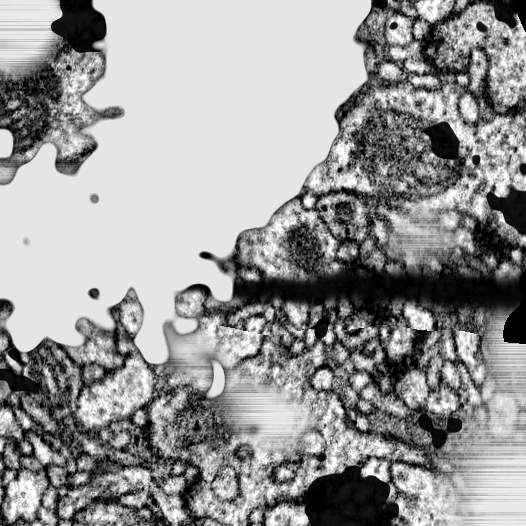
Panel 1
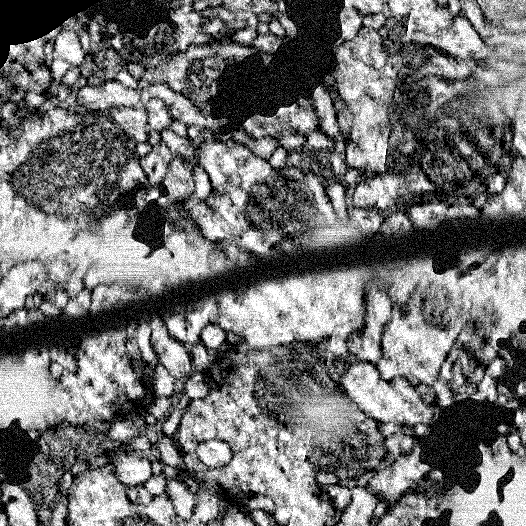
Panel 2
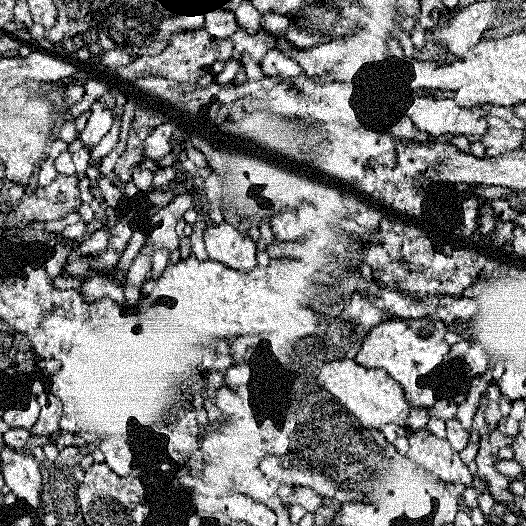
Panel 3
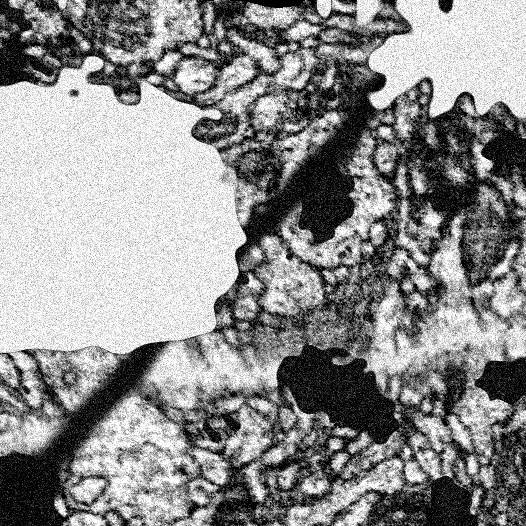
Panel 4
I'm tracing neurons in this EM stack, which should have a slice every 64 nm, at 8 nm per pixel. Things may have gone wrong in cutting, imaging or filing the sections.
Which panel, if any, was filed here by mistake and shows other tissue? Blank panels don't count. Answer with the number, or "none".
none

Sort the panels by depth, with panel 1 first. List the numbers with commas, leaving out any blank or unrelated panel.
1, 2, 4, 3

